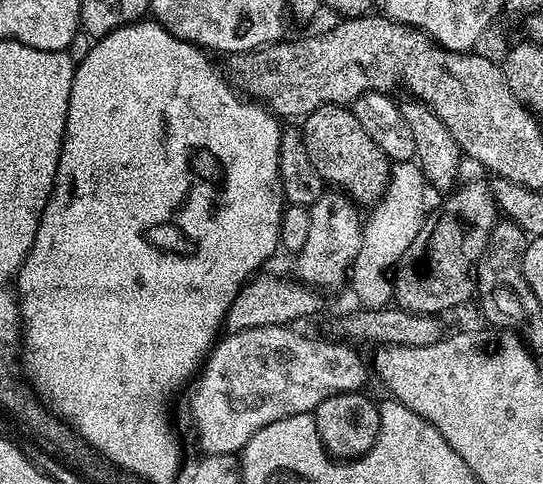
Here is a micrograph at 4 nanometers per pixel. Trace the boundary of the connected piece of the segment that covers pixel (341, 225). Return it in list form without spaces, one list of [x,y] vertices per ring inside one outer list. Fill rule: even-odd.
[[[325,190],[313,204],[308,205],[309,229],[303,250],[296,253],[296,275],[315,288],[337,288],[350,275],[355,258],[361,249],[363,212],[354,201],[340,190]],[[361,212],[362,216],[361,216]]]

